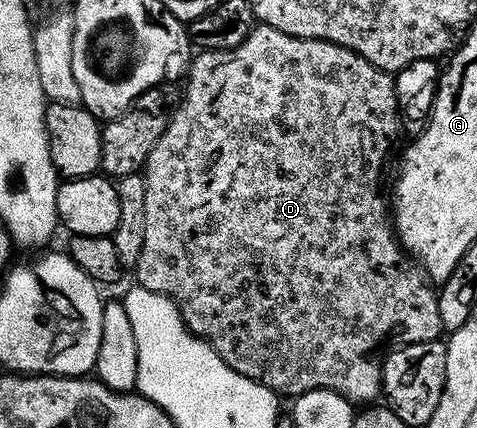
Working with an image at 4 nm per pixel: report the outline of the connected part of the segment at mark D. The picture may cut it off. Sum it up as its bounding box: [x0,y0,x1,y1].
[134,23,442,403]

